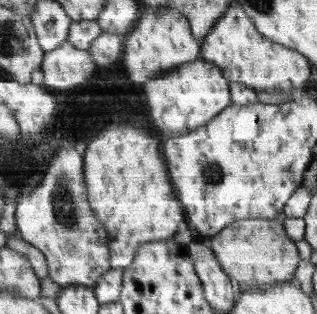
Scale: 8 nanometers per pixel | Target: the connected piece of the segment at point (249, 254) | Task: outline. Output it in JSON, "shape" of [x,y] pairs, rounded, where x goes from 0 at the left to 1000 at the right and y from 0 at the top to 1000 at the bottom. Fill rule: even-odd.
{"shape":[[[792,694],[729,710],[691,745],[662,755],[662,783],[710,869],[751,901],[754,927],[830,924],[934,885],[950,825],[934,768],[905,742],[896,707]]]}

